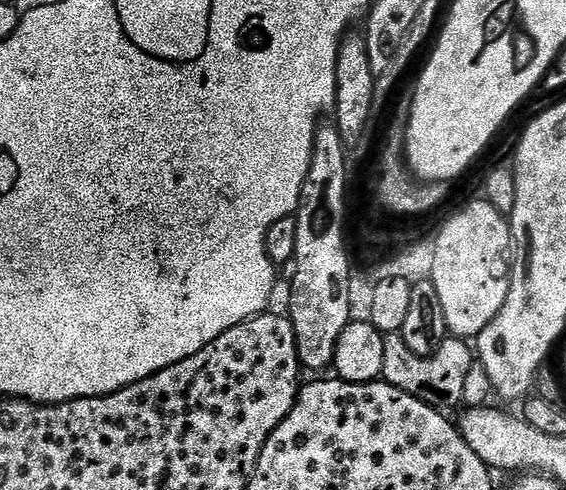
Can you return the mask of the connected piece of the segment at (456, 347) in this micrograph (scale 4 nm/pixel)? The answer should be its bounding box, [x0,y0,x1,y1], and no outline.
[381,333,476,411]

